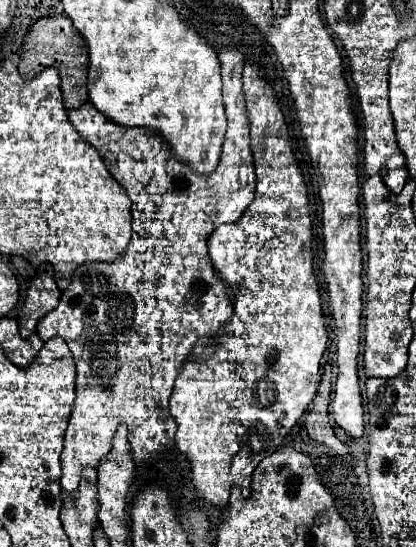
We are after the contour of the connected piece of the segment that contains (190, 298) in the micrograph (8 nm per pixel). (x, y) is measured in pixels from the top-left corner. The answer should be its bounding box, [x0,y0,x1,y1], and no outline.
[37,48,255,496]

